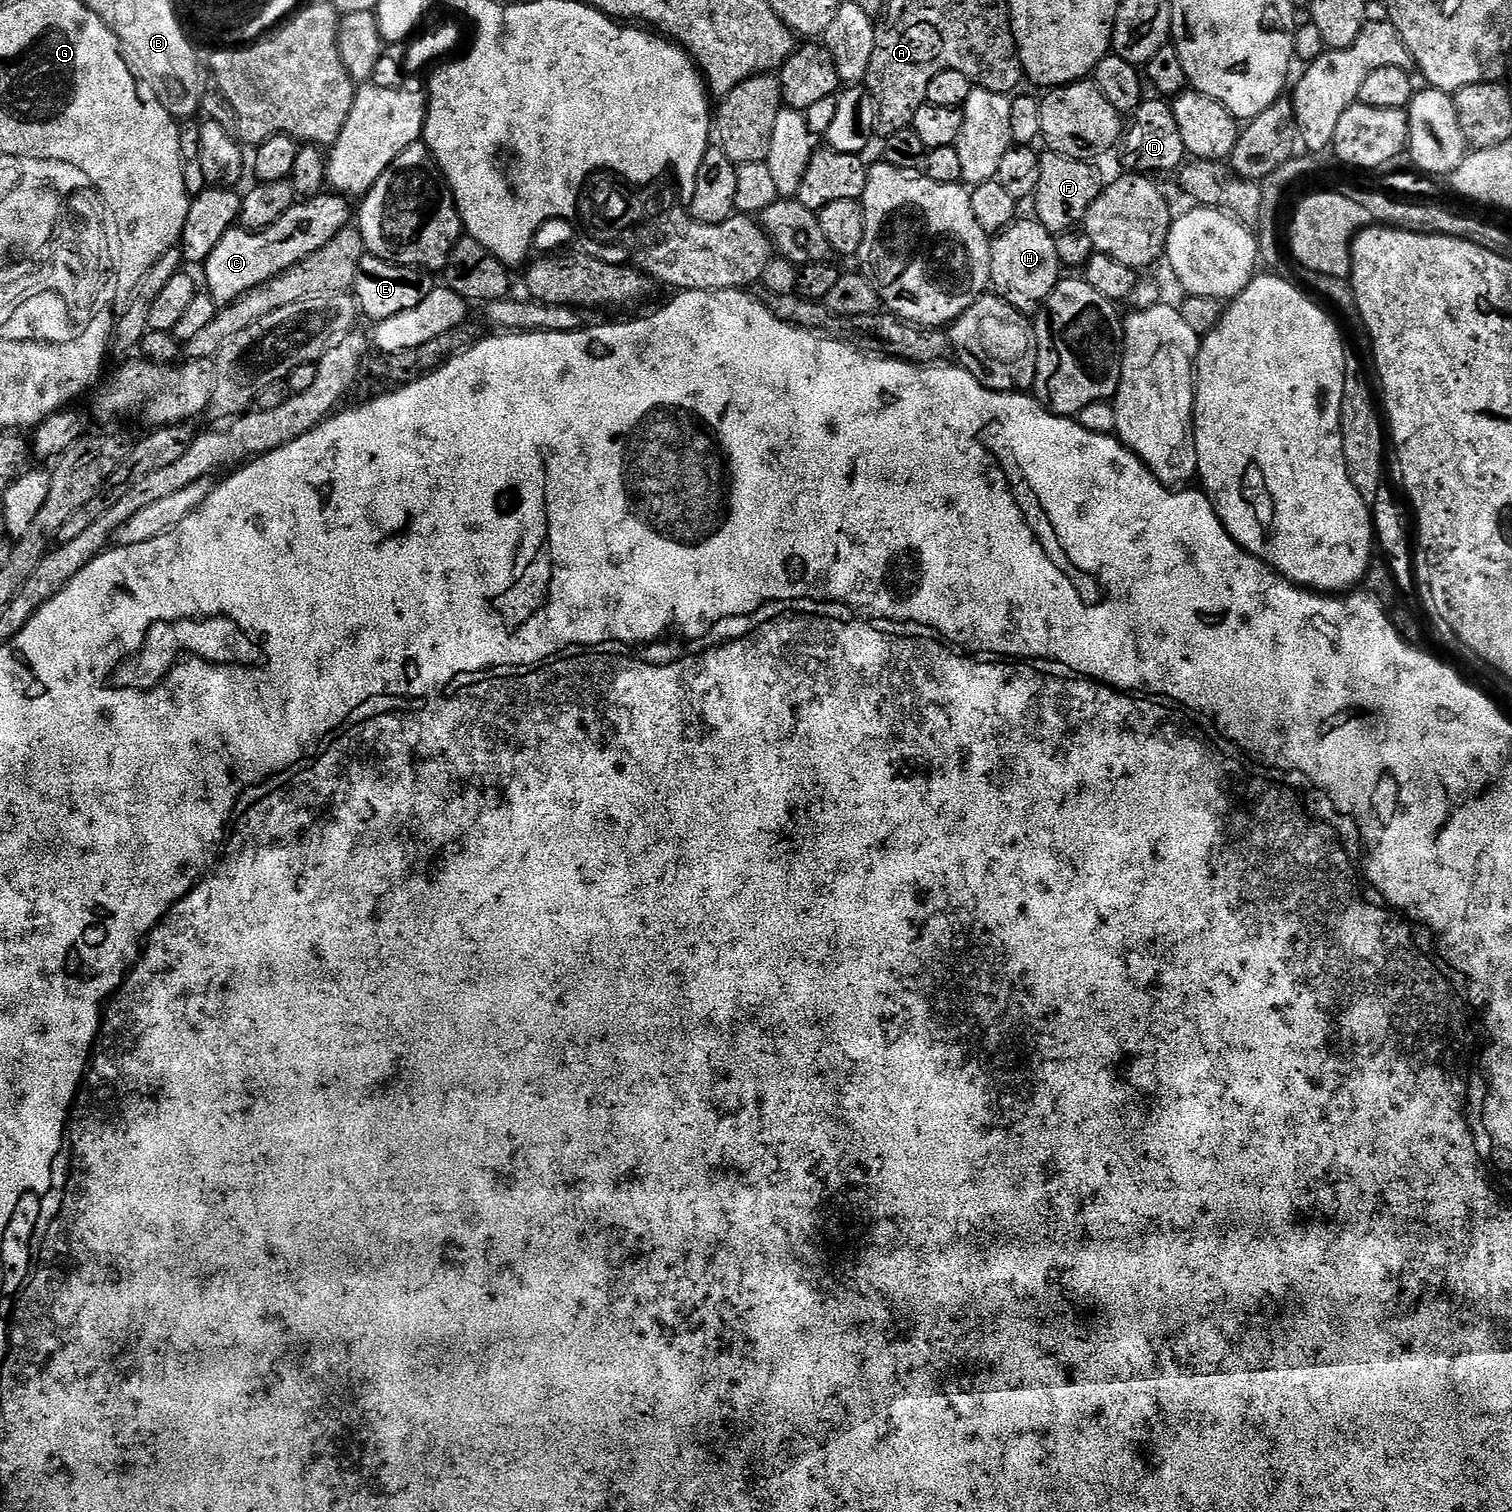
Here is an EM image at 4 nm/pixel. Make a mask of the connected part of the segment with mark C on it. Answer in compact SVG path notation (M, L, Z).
M321 194L293 204L278 222L260 232L253 232L243 226L230 229L218 242L214 254L202 265L206 290L214 298L218 306L234 302L246 290L254 290L254 286L270 282L270 278L280 276L290 266L305 260L314 250L322 250L330 238L334 238L344 228L349 227L354 216L354 208L340 194Z

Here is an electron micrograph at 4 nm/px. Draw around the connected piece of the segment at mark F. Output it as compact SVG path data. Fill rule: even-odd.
M1051 150L1045 151L1040 157L1038 166L1038 186L1034 203L1036 203L1035 219L1039 220L1046 230L1053 234L1071 232L1077 226L1083 225L1086 210L1098 198L1102 187L1100 172L1095 163L1086 160L1075 160Z

